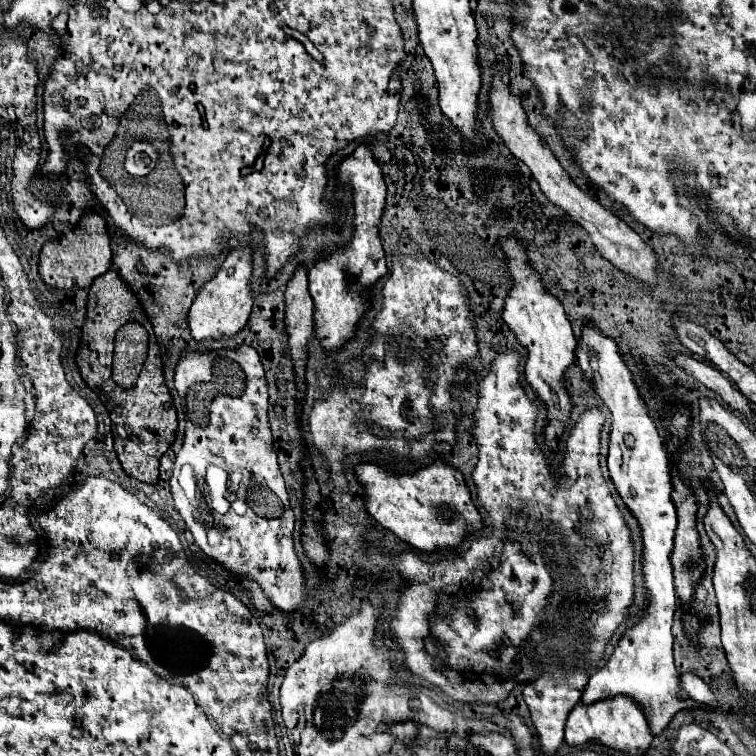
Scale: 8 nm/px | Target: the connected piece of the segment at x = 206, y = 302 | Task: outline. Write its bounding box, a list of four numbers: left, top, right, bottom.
[189,246,253,340]

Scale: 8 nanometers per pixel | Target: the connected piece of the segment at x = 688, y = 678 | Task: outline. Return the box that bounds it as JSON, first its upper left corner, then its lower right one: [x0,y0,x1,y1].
[679,672,717,706]

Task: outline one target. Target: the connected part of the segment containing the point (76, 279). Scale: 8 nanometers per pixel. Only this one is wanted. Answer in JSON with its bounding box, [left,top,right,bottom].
[39,212,111,288]

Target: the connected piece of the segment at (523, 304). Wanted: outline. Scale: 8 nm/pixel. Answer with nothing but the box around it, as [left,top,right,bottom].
[503,238,577,450]

